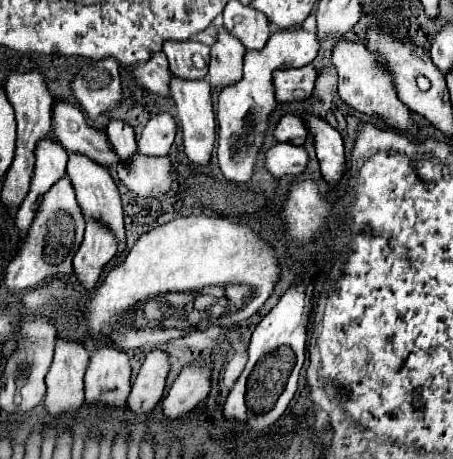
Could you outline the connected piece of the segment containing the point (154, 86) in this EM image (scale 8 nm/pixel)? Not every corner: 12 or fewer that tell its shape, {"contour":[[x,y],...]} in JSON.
{"contour":[[154,53],[134,65],[132,75],[144,89],[168,95],[166,55]]}

